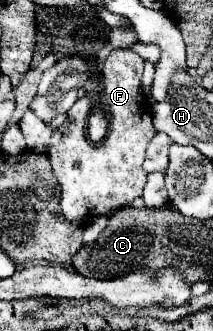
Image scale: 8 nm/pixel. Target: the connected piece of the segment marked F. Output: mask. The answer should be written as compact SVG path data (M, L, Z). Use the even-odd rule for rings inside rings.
M130 49L112 51L104 61L98 91L94 95L80 97L72 105L72 109L66 113L66 121L52 133L50 147L48 147L48 159L52 163L52 171L62 191L60 195L62 215L68 221L84 221L96 215L104 215L108 211L118 211L142 195L142 189L146 183L146 171L142 169L142 161L144 161L144 153L146 153L150 139L156 135L156 129L152 125L152 109L142 93L142 81L140 81L142 71L144 71L144 61L140 55L136 55ZM94 107L100 107L108 115L108 133L98 143L88 139L88 117Z

